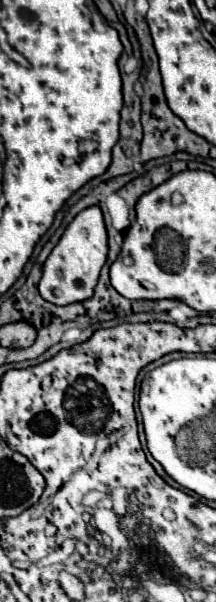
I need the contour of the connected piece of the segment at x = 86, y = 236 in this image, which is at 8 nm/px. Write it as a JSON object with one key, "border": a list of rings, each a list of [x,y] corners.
{"border":[[[88,207],[74,217],[74,221],[66,227],[58,245],[52,249],[50,257],[46,259],[44,275],[38,285],[40,295],[46,301],[58,306],[76,303],[76,265],[78,265],[78,301],[92,297],[100,269],[106,263],[106,253],[108,253],[108,235],[106,235],[102,211],[100,207]]]}

